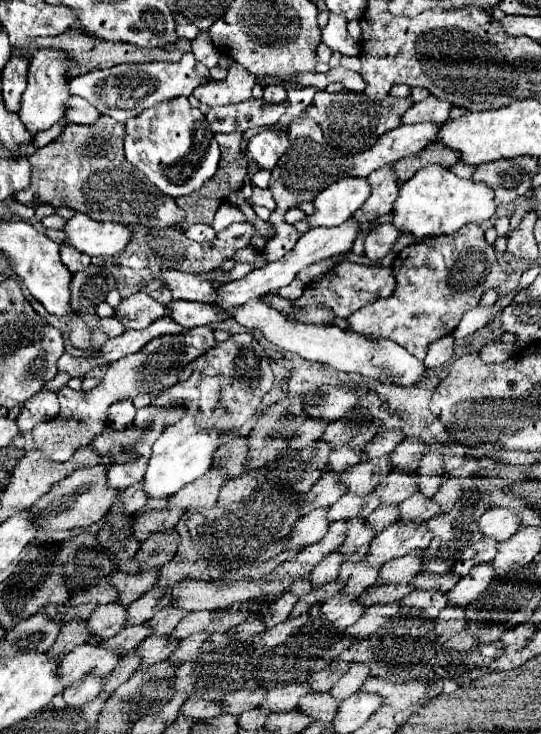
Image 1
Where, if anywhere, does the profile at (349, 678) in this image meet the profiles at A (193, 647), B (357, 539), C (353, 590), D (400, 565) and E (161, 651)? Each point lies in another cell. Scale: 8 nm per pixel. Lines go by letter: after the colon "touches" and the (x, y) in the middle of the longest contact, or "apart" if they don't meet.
A: apart
B: apart
C: apart
D: apart
E: apart

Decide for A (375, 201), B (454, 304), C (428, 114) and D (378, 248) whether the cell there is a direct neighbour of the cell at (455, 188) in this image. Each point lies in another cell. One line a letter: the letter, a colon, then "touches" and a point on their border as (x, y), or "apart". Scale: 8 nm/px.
A: touches (396, 198)
B: touches (457, 231)
C: apart
D: touches (395, 227)

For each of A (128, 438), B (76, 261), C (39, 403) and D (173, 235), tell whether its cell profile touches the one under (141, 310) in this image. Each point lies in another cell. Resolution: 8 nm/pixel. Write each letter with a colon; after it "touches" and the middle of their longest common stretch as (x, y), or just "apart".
A: apart
B: apart
C: apart
D: touches (146, 293)

